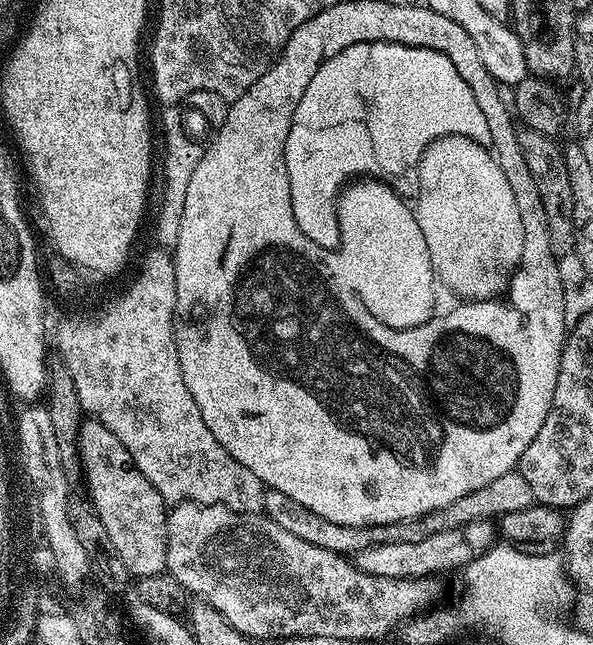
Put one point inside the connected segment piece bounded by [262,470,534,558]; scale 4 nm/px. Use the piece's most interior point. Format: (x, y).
(505, 495)

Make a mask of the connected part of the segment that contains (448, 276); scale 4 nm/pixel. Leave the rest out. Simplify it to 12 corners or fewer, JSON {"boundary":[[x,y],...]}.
{"boundary":[[487,147],[420,156],[414,211],[436,279],[495,301],[522,222]]}

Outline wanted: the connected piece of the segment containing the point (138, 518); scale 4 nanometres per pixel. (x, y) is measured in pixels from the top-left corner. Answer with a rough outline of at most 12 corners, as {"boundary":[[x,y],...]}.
{"boundary":[[102,422],[77,435],[82,484],[119,567],[168,567],[169,509]]}

